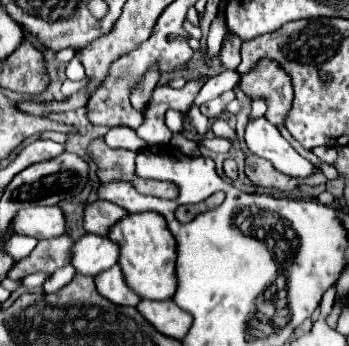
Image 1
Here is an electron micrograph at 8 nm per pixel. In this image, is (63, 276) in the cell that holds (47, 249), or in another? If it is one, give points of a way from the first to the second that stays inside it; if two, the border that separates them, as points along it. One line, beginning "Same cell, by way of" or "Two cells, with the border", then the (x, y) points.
Two cells, with the border (52, 275), (54, 272), (57, 272), (60, 268), (71, 265)

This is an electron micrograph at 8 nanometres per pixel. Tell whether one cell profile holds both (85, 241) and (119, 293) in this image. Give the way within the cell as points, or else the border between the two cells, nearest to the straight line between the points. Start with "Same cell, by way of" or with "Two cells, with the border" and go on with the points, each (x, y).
Two cells, with the border (95, 277), (99, 273), (105, 272), (107, 269), (112, 268), (114, 264), (119, 263)

